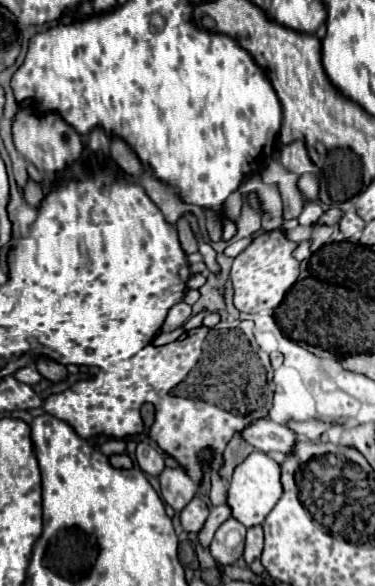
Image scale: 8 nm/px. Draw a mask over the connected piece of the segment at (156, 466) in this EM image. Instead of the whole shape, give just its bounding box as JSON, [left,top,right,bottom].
[135,442,165,476]

